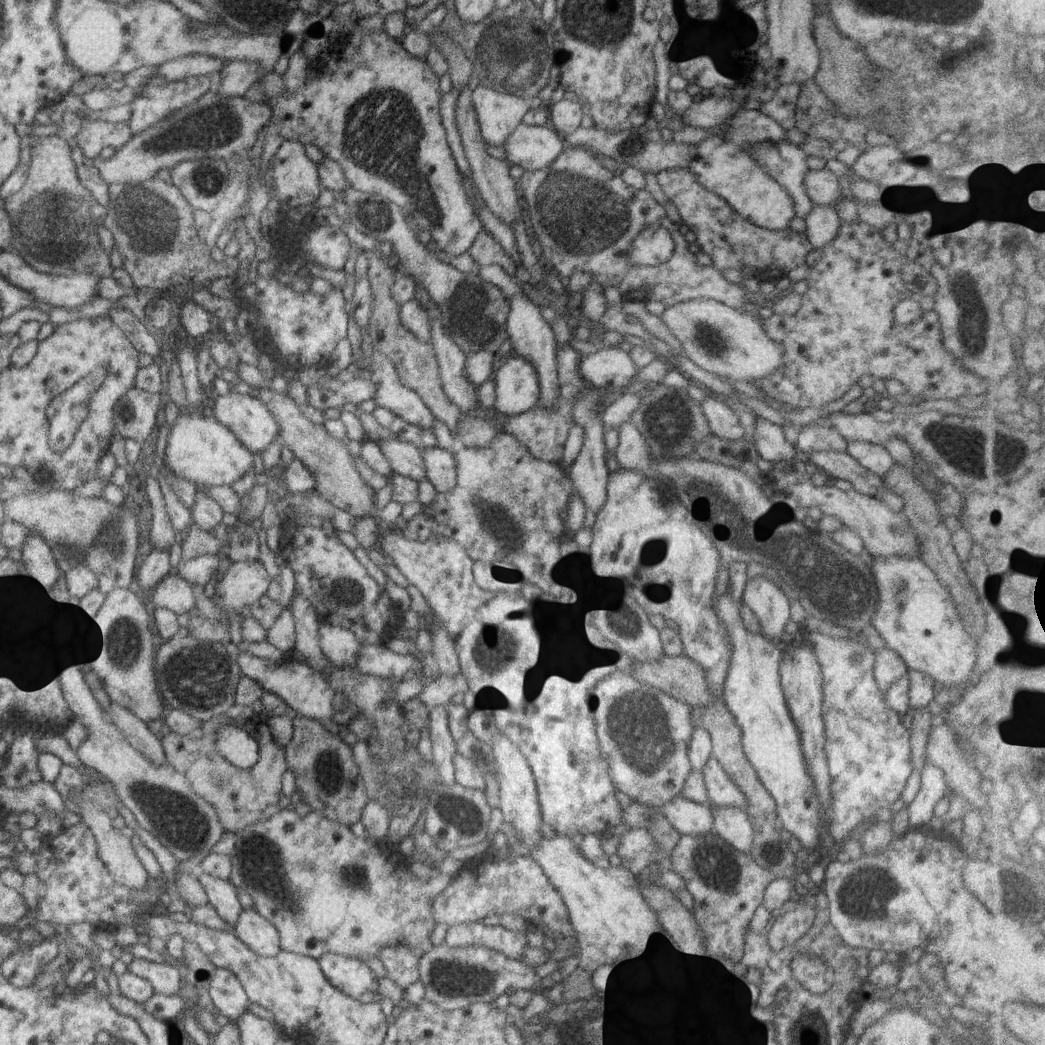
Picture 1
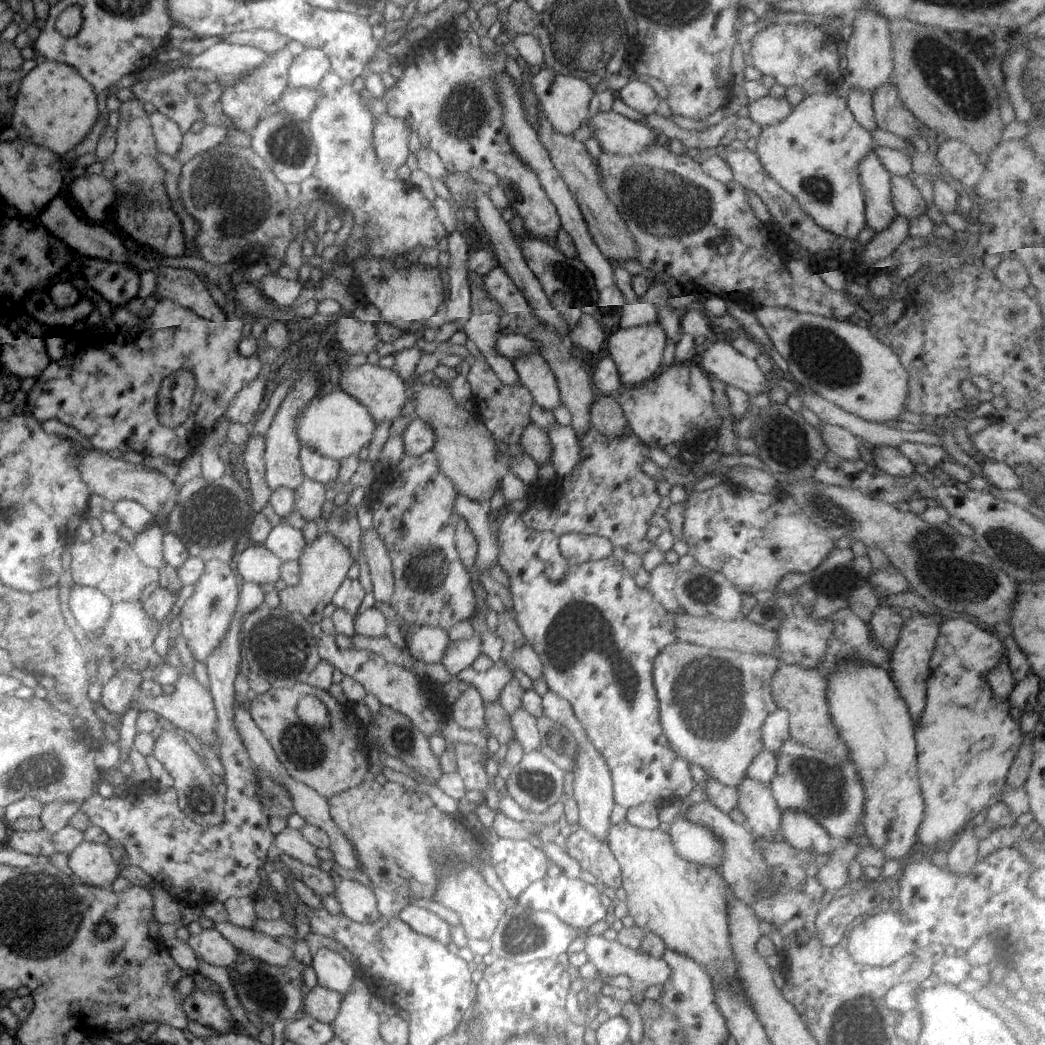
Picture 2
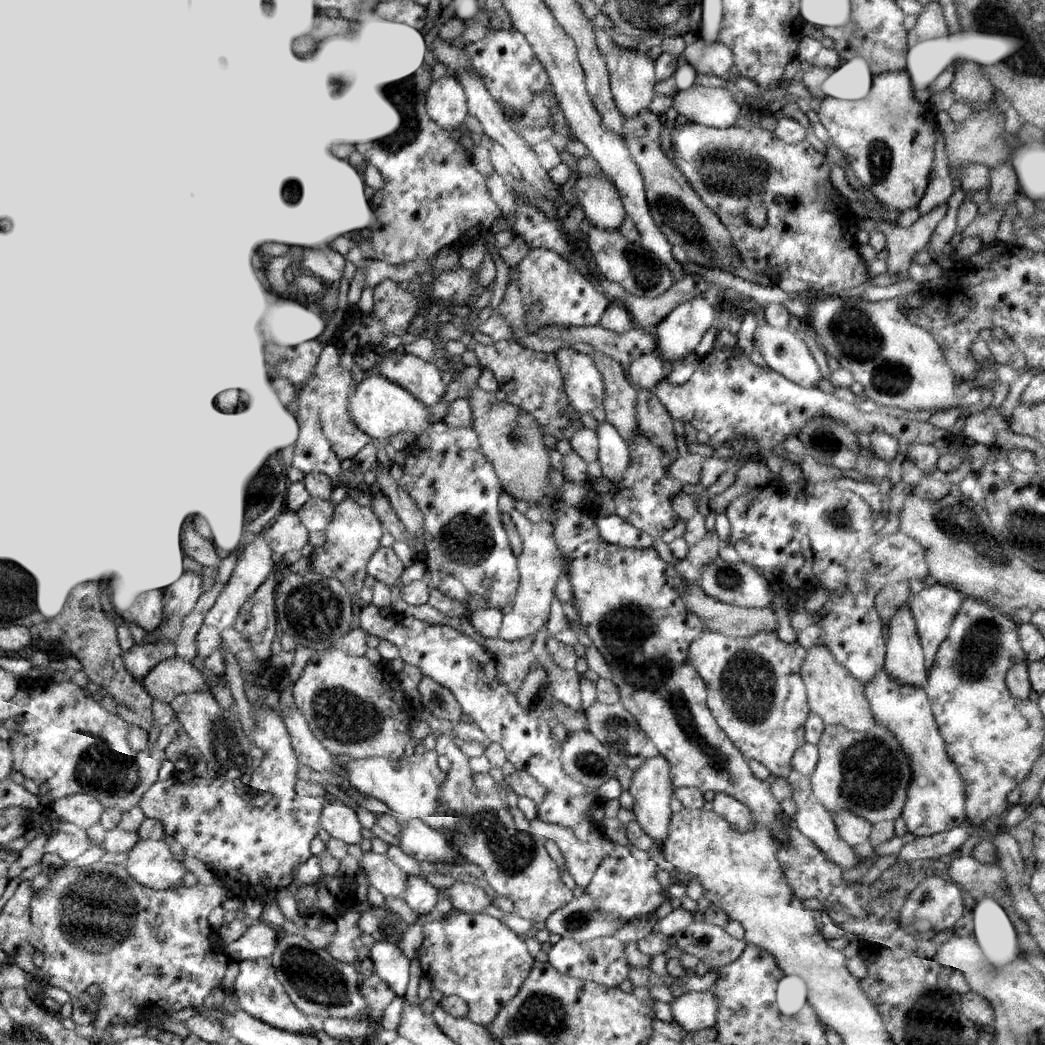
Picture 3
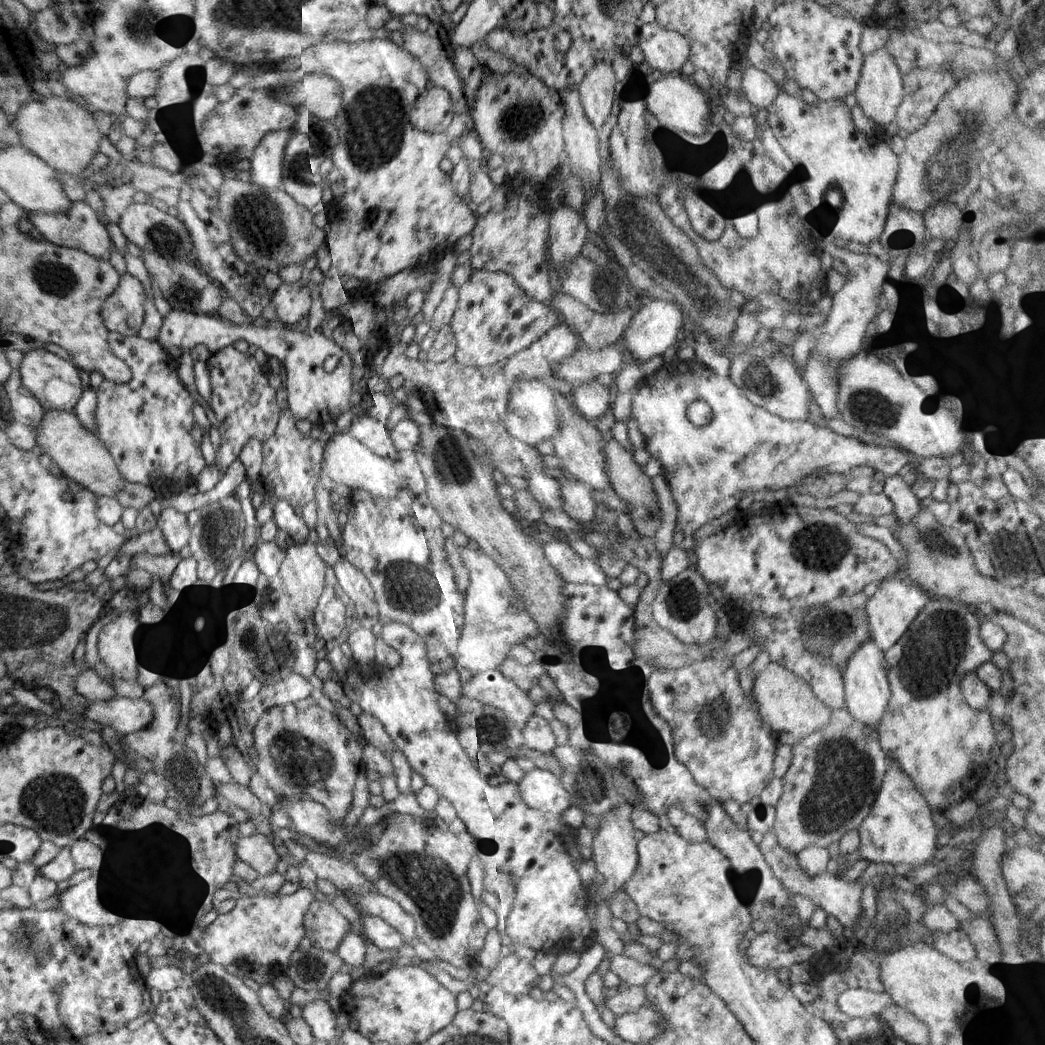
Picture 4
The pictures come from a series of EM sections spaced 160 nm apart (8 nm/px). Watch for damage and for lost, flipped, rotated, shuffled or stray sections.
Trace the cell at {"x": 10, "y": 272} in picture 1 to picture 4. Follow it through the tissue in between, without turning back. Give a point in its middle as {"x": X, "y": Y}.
{"x": 82, "y": 230}

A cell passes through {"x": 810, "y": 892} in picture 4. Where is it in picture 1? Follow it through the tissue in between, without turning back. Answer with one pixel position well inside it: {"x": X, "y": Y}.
{"x": 693, "y": 820}

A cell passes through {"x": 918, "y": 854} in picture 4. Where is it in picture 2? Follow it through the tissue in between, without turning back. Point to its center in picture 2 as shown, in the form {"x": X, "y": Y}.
{"x": 872, "y": 719}

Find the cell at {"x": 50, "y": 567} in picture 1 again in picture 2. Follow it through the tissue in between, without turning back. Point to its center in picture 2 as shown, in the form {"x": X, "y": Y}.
{"x": 148, "y": 545}

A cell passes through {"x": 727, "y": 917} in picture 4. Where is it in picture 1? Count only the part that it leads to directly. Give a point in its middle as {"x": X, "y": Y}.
{"x": 613, "y": 923}

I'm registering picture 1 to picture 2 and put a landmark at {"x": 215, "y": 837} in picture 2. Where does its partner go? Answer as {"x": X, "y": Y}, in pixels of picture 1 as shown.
{"x": 126, "y": 873}

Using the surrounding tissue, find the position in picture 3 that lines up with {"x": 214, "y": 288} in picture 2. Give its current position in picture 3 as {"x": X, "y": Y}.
{"x": 265, "y": 264}

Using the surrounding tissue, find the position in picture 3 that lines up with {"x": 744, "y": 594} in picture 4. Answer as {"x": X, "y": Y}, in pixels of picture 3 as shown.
{"x": 779, "y": 565}

